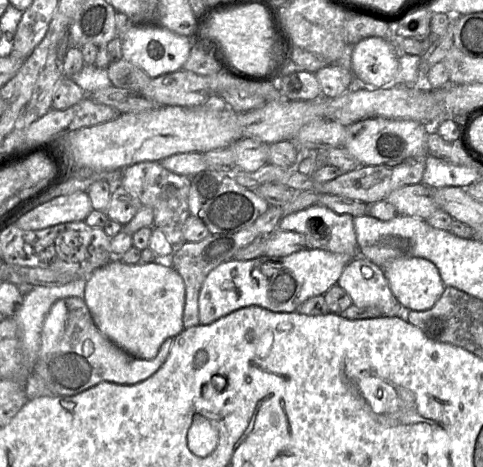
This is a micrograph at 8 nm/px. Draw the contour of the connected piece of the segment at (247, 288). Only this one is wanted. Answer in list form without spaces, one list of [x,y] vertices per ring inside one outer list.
[[[302,249],[287,256],[231,259],[213,269],[199,293],[199,323],[208,325],[244,307],[259,306],[277,313],[291,313],[307,299],[323,295],[337,284],[345,266],[356,257],[321,249]]]

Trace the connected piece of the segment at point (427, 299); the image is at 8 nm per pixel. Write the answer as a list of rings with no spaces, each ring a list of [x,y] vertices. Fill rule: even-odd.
[[[403,256],[382,269],[393,295],[406,311],[432,308],[446,287],[436,265],[425,258]]]

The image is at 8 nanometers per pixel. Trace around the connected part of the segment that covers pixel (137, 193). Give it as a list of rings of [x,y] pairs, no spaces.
[[[144,161],[128,166],[122,171],[120,184],[130,195],[136,198],[142,206],[153,211],[153,227],[160,229],[167,241],[178,247],[184,243],[183,225],[190,216],[188,196],[190,178],[170,172],[159,162]]]

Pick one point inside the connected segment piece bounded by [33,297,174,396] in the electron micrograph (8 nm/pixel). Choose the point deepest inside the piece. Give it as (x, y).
(74, 355)

